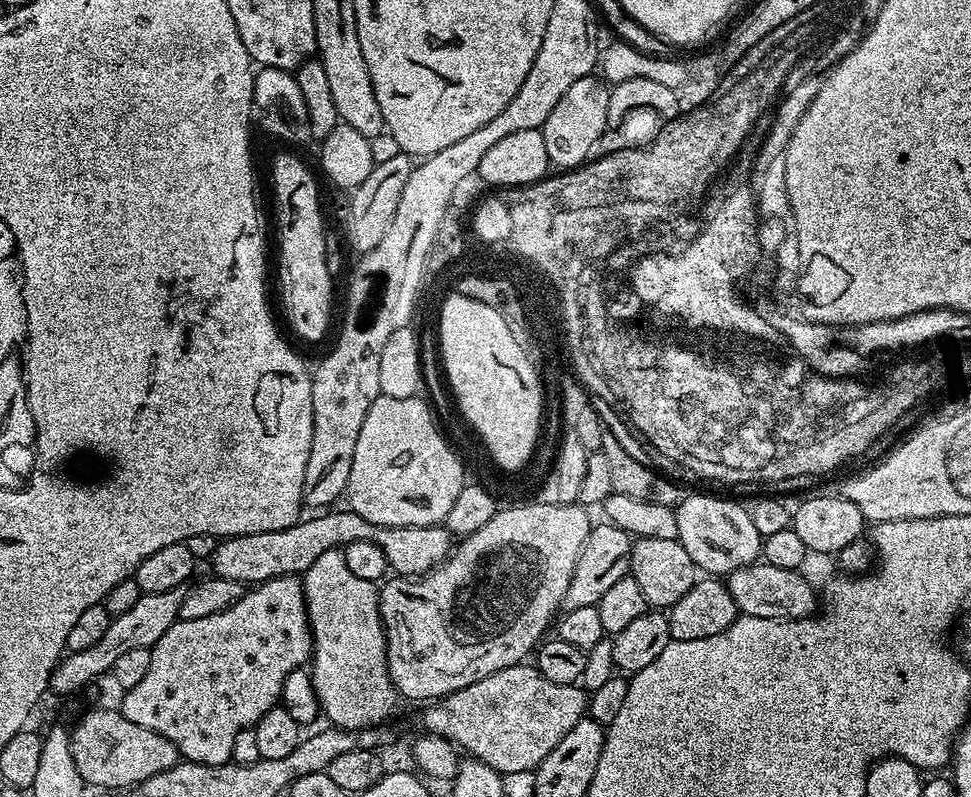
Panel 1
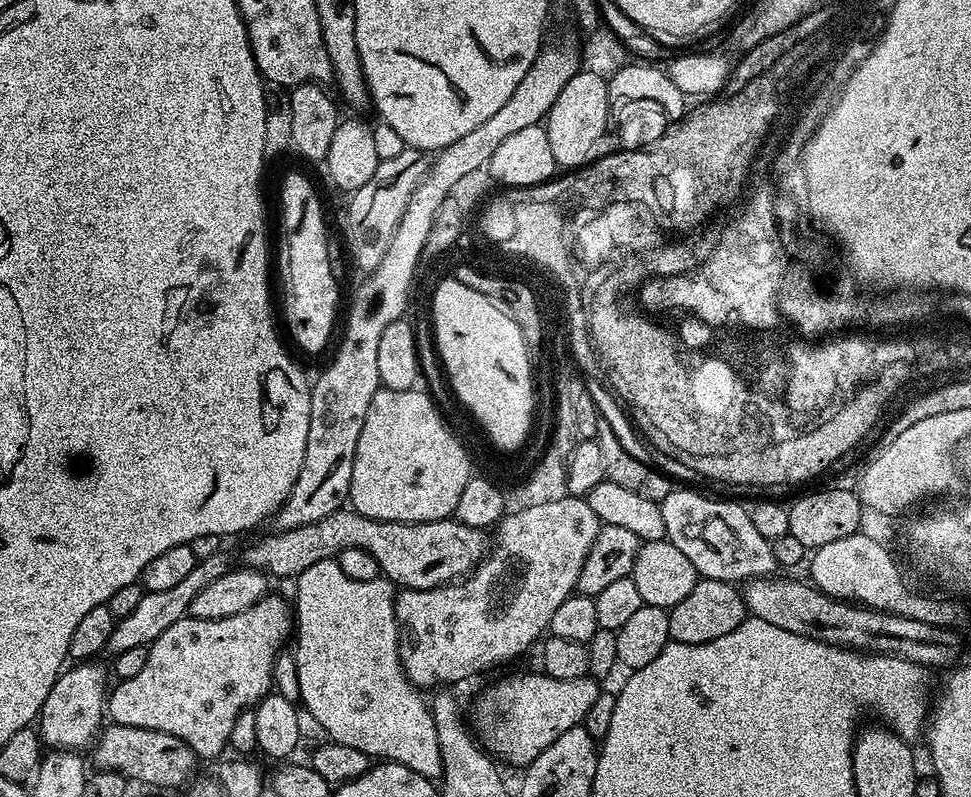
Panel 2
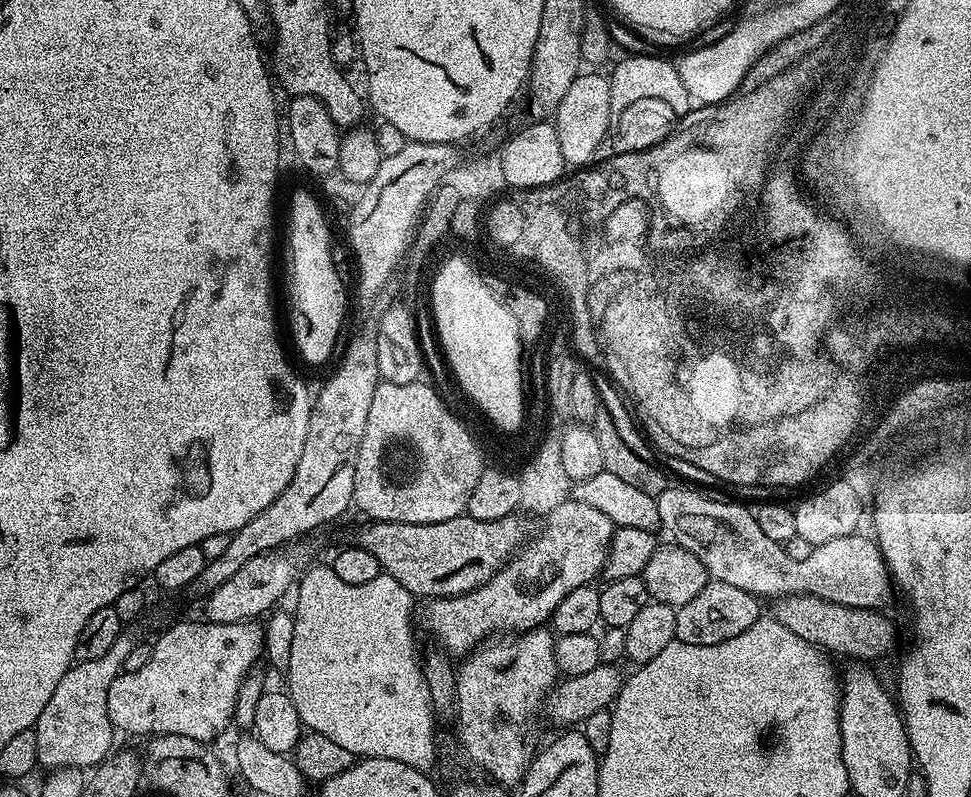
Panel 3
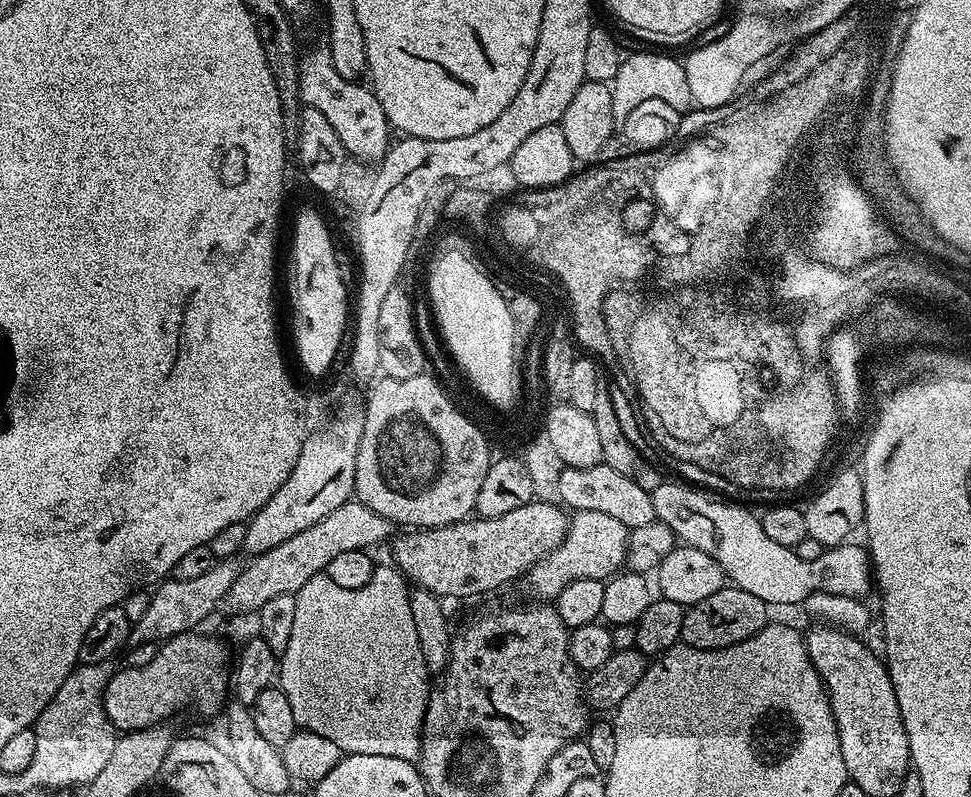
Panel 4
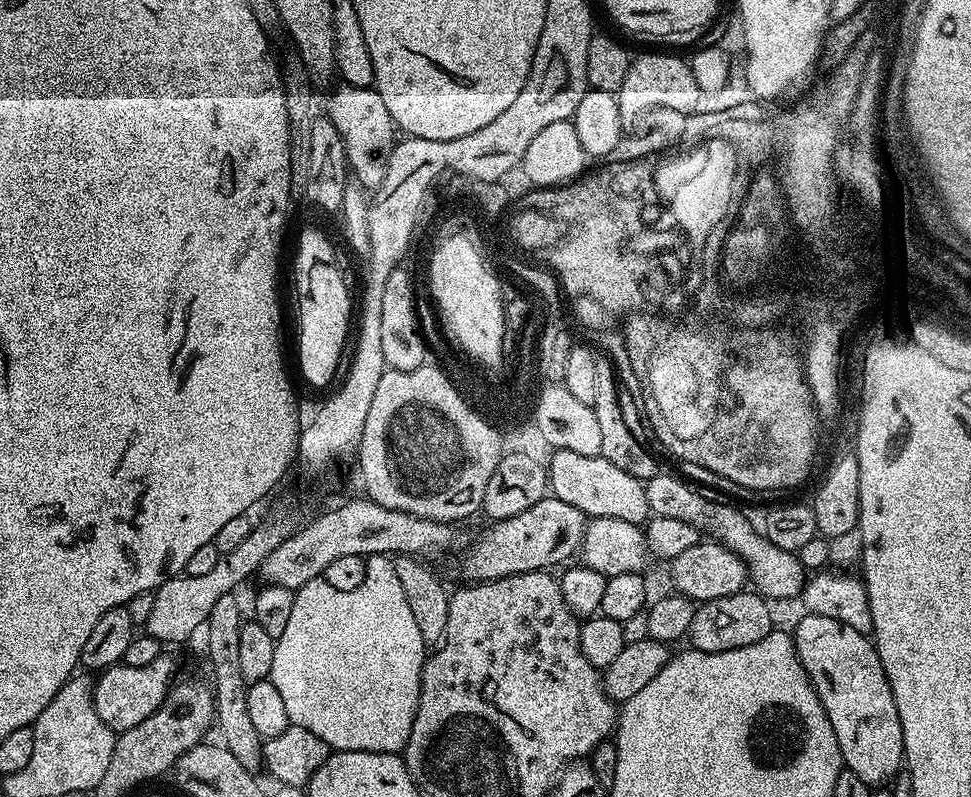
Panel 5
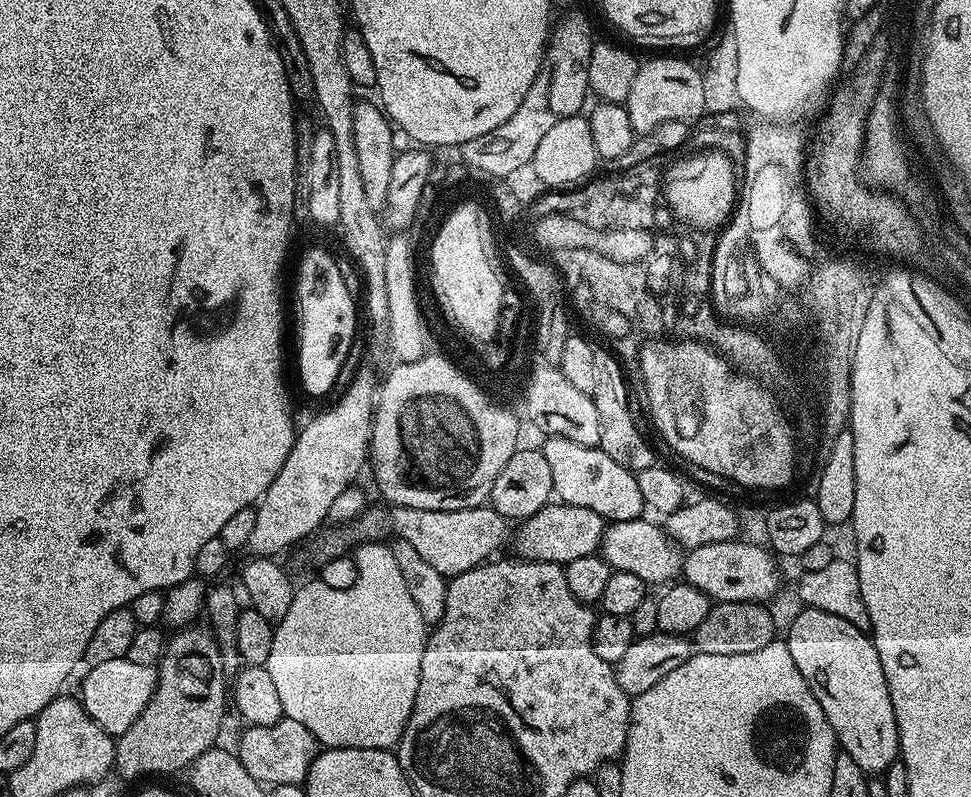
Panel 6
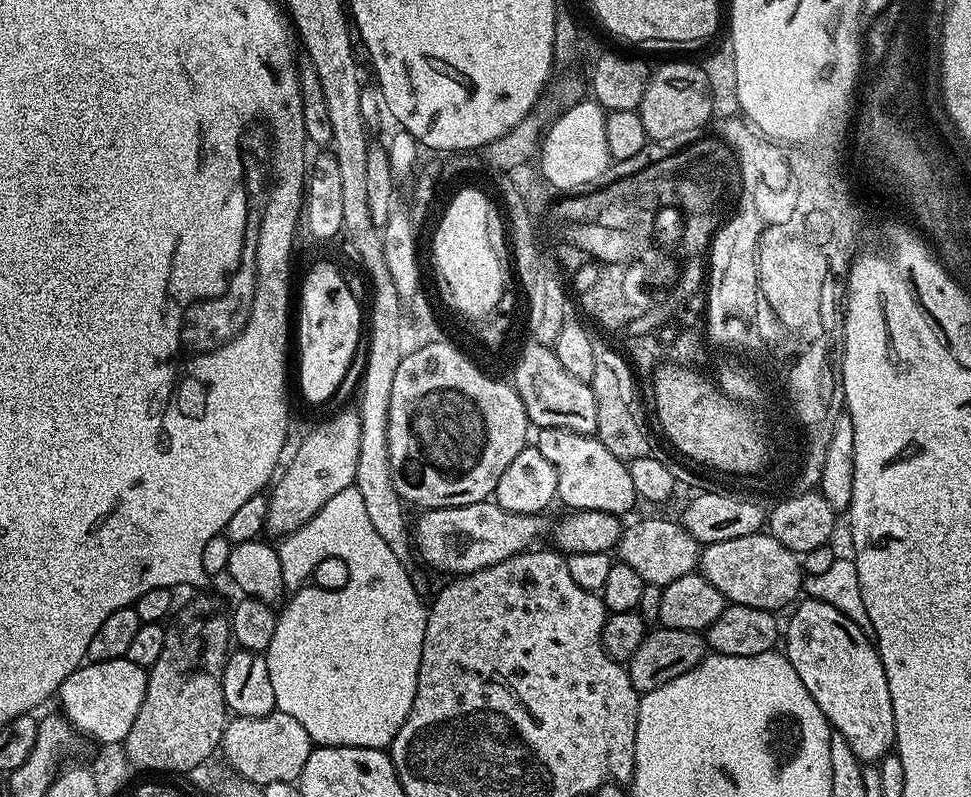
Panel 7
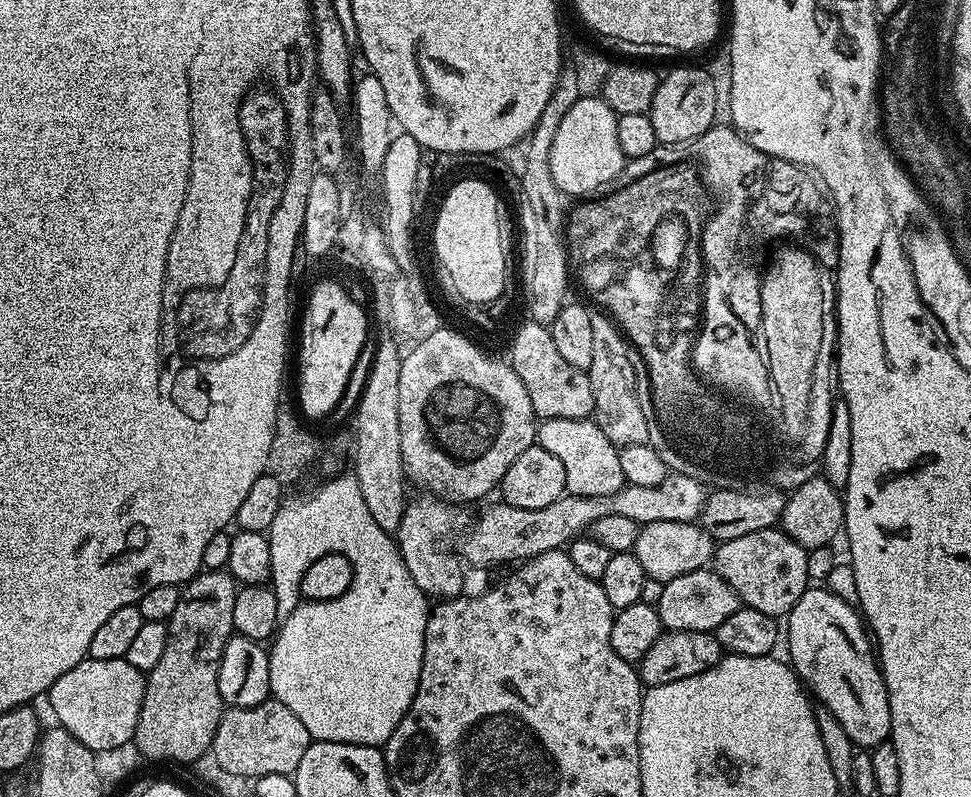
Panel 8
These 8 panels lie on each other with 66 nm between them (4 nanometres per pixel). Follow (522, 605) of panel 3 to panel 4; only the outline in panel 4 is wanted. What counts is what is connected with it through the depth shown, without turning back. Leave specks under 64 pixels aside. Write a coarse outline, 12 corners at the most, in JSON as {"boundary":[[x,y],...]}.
{"boundary":[[573,511],[566,538],[526,575],[540,602],[625,567],[629,529]]}

